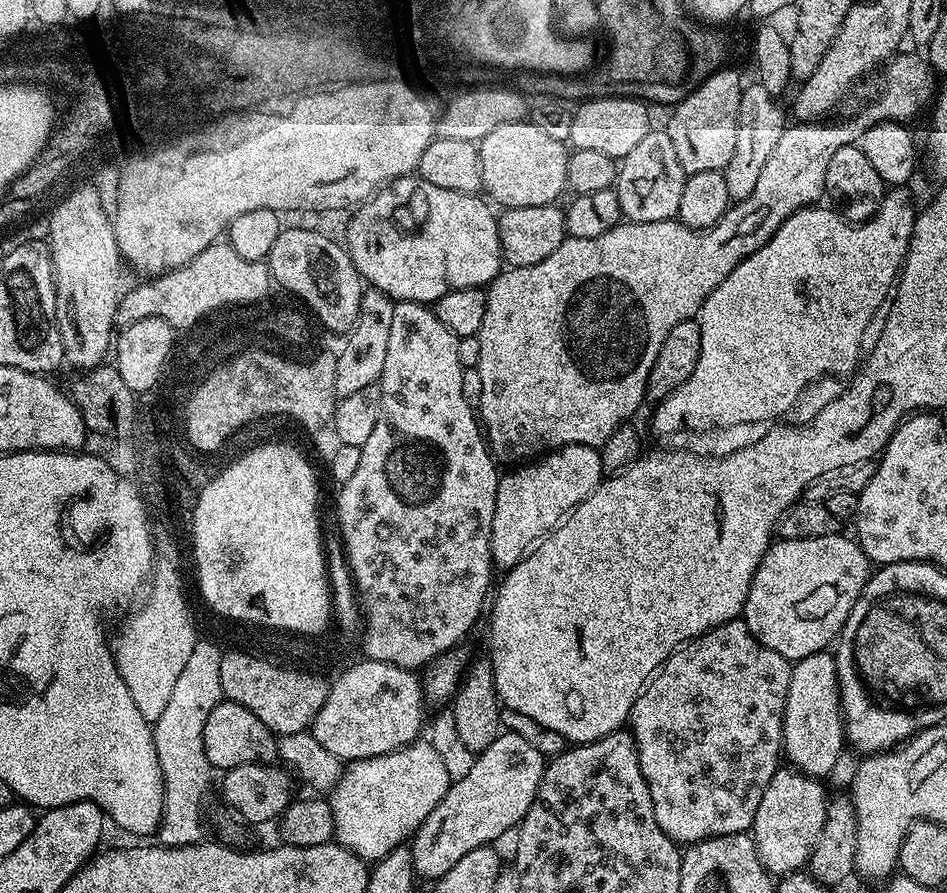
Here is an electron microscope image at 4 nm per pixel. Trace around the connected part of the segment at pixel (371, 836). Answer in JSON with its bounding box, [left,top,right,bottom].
[330,742,450,862]

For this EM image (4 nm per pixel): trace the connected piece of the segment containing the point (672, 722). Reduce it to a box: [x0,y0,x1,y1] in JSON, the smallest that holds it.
[630,619,792,846]

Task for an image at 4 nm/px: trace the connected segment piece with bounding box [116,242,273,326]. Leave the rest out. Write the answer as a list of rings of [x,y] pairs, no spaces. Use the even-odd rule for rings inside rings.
[[[227,242],[211,244],[189,264],[166,272],[162,276],[140,282],[137,288],[123,293],[116,308],[117,325],[127,326],[146,318],[167,318],[176,324],[190,324],[201,312],[231,300],[250,300],[264,292],[267,282],[273,281],[267,263],[247,260]]]

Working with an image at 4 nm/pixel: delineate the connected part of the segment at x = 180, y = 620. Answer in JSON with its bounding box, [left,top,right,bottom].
[114,600,198,722]

